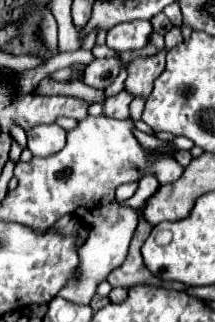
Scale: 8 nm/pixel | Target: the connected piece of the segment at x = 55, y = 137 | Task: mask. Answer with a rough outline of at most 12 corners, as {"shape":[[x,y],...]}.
{"shape":[[58,124],[34,126],[28,150],[50,156],[64,148],[66,130]]}

